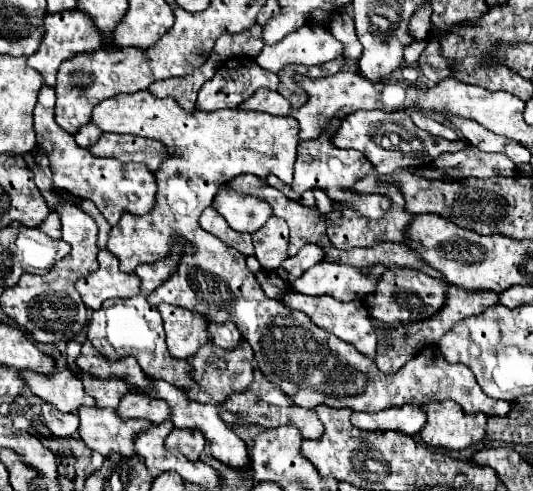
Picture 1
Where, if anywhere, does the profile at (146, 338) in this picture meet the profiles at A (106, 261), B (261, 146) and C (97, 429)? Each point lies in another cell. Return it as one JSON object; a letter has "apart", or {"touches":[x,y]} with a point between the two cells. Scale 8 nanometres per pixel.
{"A":{"touches":[114,298]},"B":{"touches":[150,302]},"C":"apart"}

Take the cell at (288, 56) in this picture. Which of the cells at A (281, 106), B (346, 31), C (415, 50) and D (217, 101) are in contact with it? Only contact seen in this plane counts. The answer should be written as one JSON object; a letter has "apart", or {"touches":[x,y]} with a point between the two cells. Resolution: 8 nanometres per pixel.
{"A":"apart","B":{"touches":[336,39]},"C":"apart","D":{"touches":[263,67]}}

